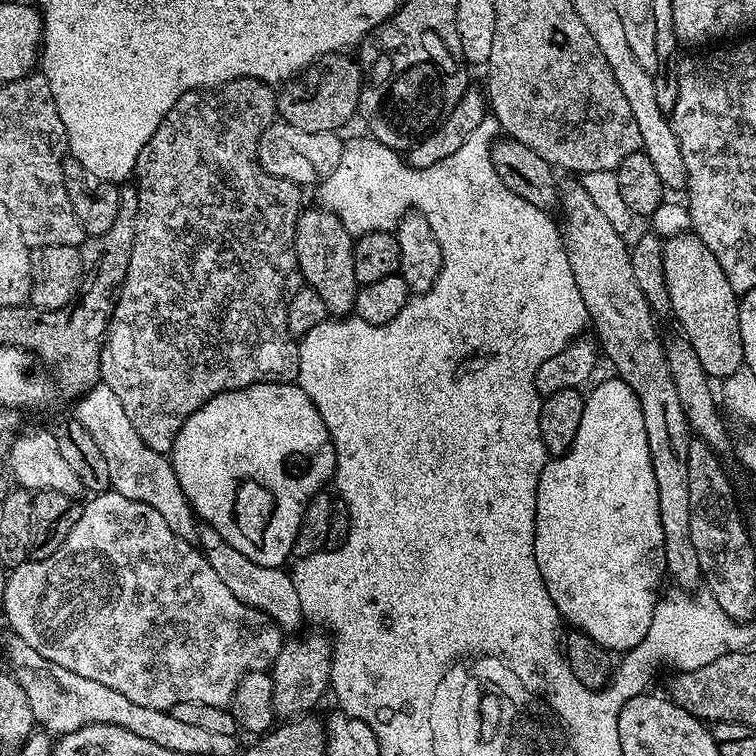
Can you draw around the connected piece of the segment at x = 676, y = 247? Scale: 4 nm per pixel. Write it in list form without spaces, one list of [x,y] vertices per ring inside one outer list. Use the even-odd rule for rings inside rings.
[[[689,230],[669,236],[663,241],[666,290],[670,296],[671,315],[680,323],[683,339],[698,354],[702,370],[716,382],[727,380],[730,374],[744,368],[742,330],[738,326],[740,302],[730,286],[730,278],[718,266],[718,258],[710,254],[710,246]]]

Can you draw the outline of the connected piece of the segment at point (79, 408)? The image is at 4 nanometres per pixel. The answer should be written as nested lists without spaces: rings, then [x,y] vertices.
[[[102,382],[89,392],[83,393],[76,404],[74,418],[90,430],[90,438],[102,450],[102,458],[106,458],[106,466],[110,470],[111,491],[122,494],[134,502],[146,502],[146,506],[154,506],[162,518],[166,518],[166,526],[174,530],[183,540],[192,540],[198,532],[198,518],[188,503],[186,494],[178,482],[172,469],[171,459],[165,453],[150,450],[142,438],[138,438],[138,430],[122,410],[122,402],[114,395],[114,390]]]

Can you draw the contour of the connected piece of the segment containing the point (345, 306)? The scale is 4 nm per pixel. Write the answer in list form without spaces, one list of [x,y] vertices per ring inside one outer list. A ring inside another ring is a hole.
[[[323,206],[315,207],[305,207],[298,218],[298,226],[296,227],[296,266],[304,275],[307,287],[314,289],[318,296],[322,298],[322,302],[326,302],[328,313],[336,318],[344,318],[356,306],[358,285],[354,278],[354,254],[352,253],[354,236],[347,232],[346,226],[342,224],[333,212],[329,212]]]

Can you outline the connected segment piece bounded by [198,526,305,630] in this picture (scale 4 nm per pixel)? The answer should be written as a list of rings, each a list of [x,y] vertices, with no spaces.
[[[207,526],[199,529],[198,547],[204,553],[206,562],[210,562],[211,568],[217,572],[218,578],[222,578],[222,582],[226,582],[230,594],[234,594],[238,602],[262,610],[282,630],[305,623],[302,602],[298,602],[298,590],[294,588],[291,571],[283,567],[258,566],[258,562],[250,562],[250,558],[234,550],[234,546],[230,546],[230,542],[226,542],[222,534],[218,534],[218,530]]]

